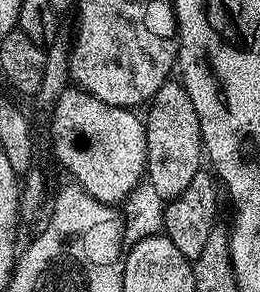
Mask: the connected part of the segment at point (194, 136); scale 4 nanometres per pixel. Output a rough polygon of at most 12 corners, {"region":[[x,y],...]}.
{"region":[[175,78],[145,111],[145,180],[166,202],[204,167],[201,122]]}

